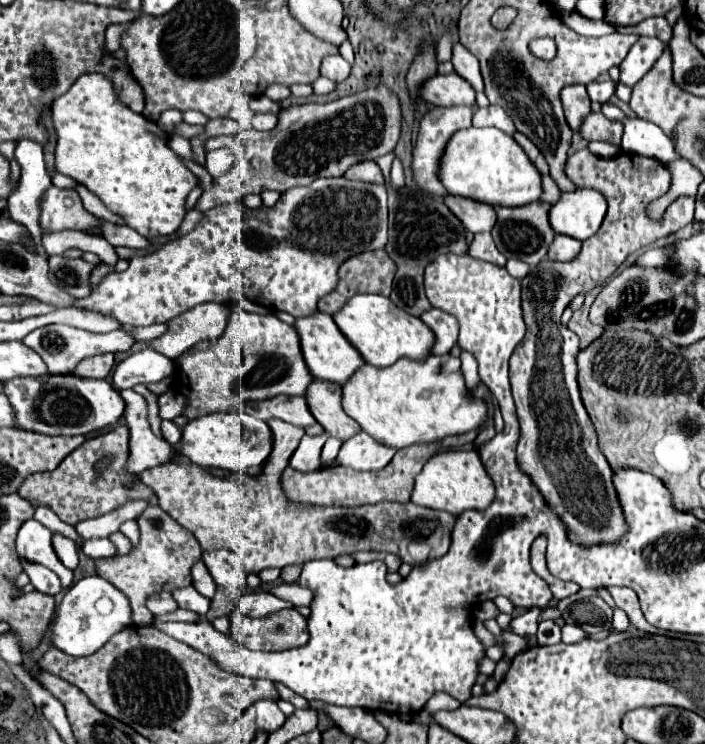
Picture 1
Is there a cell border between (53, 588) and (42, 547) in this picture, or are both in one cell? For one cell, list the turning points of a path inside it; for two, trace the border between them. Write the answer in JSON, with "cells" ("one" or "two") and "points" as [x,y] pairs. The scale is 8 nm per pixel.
{"cells":"two","points":[[22,566],[27,563],[34,563],[41,564],[48,568],[48,570],[52,570],[60,578],[62,589]]}

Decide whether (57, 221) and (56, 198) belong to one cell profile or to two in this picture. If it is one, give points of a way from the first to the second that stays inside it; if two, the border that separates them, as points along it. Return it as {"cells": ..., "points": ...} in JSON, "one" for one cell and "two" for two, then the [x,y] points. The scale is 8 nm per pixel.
{"cells":"one","points":[[61,210]]}

